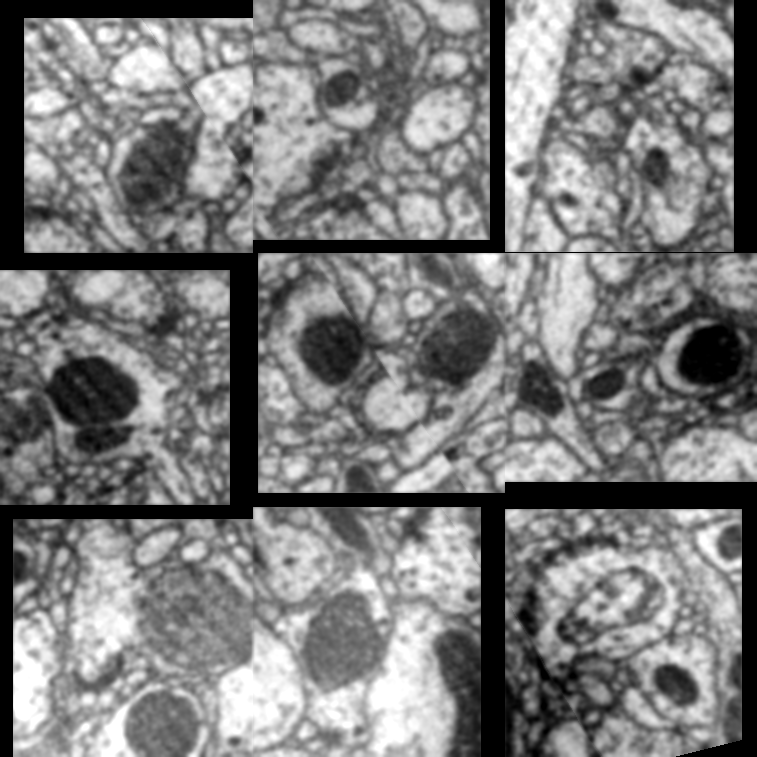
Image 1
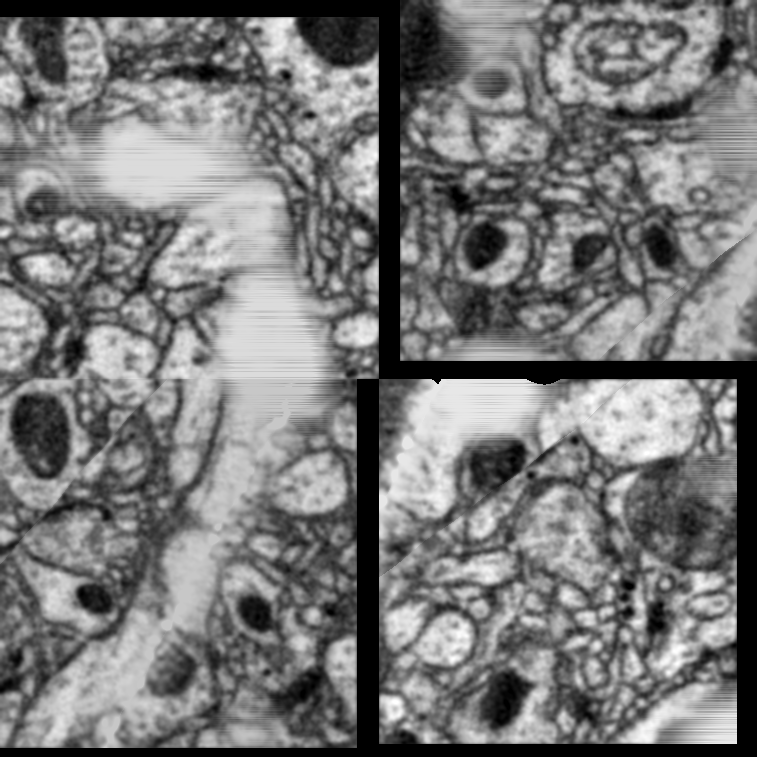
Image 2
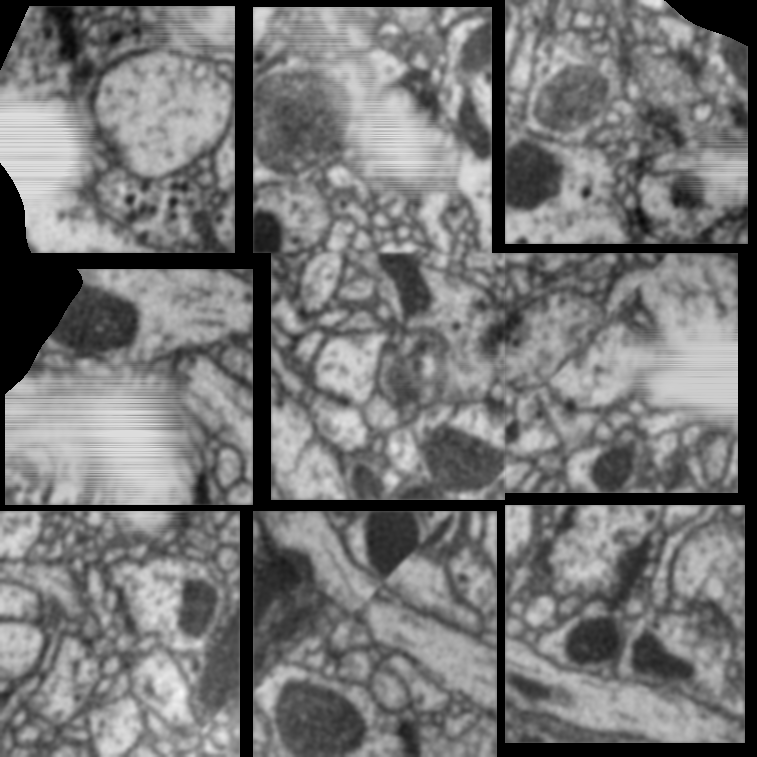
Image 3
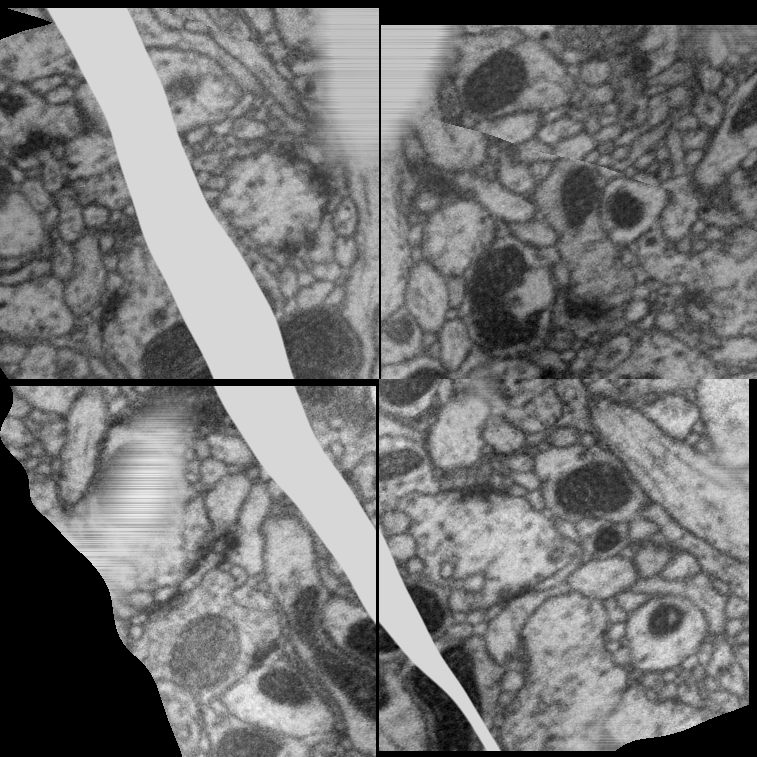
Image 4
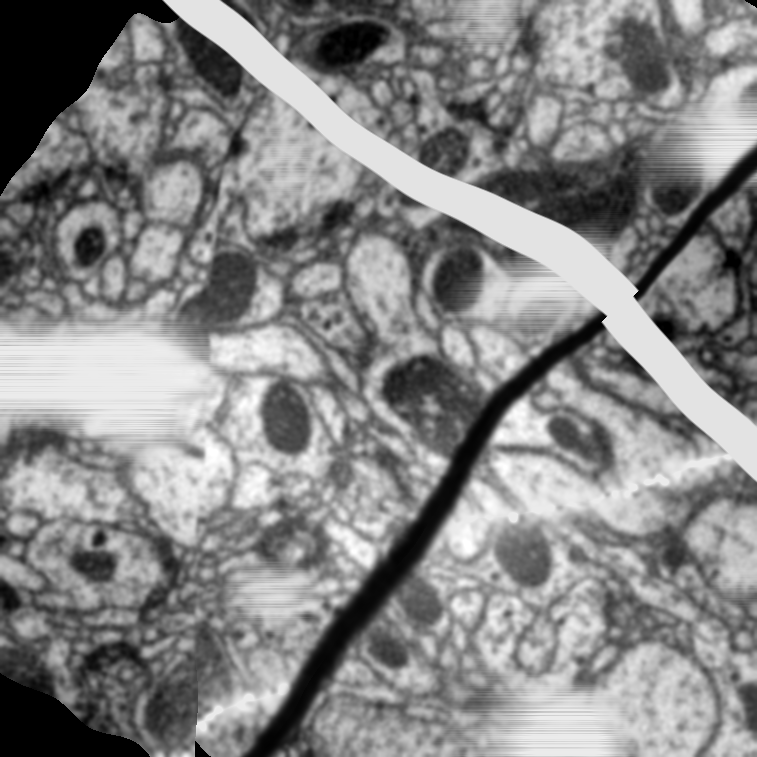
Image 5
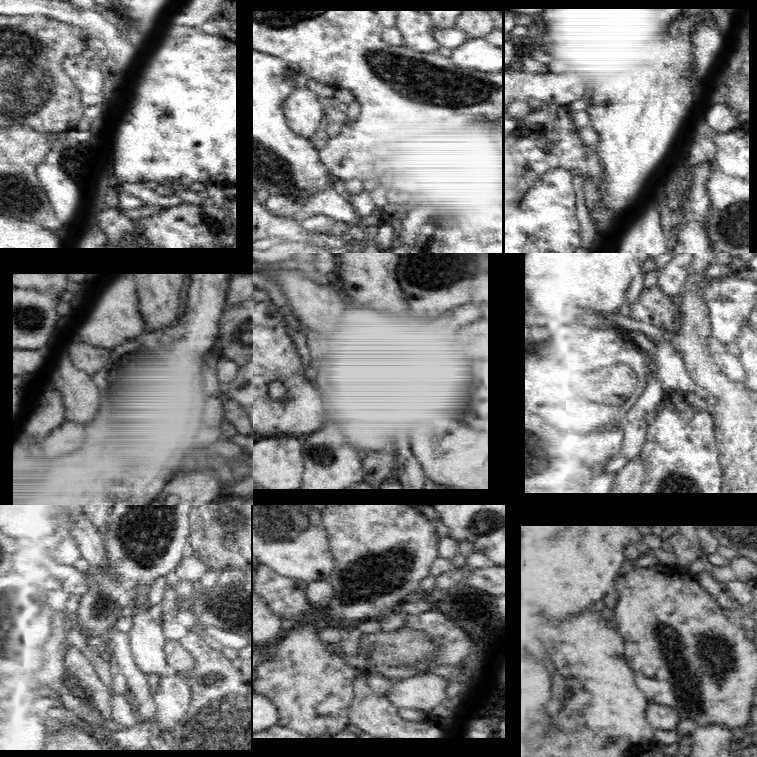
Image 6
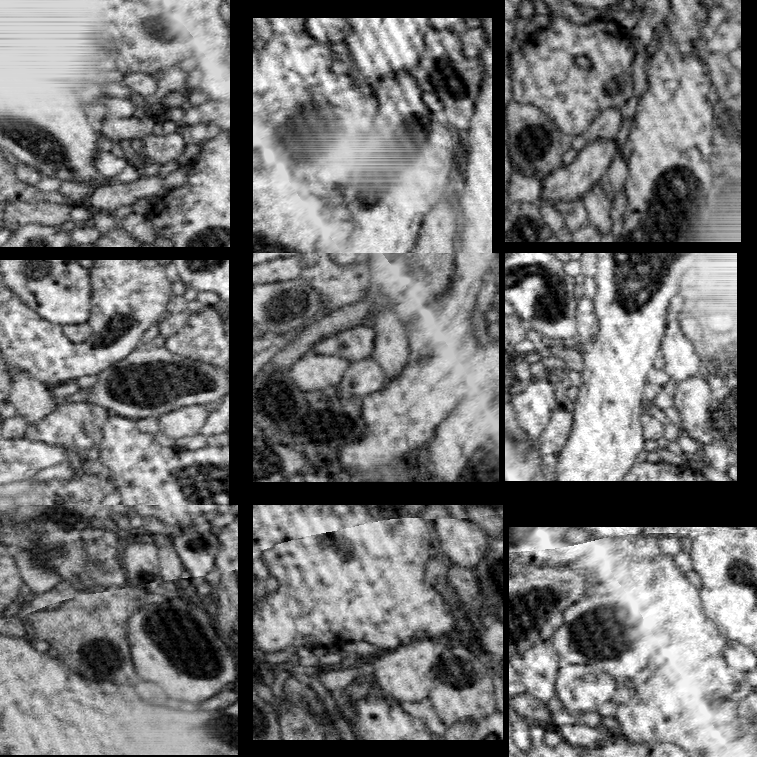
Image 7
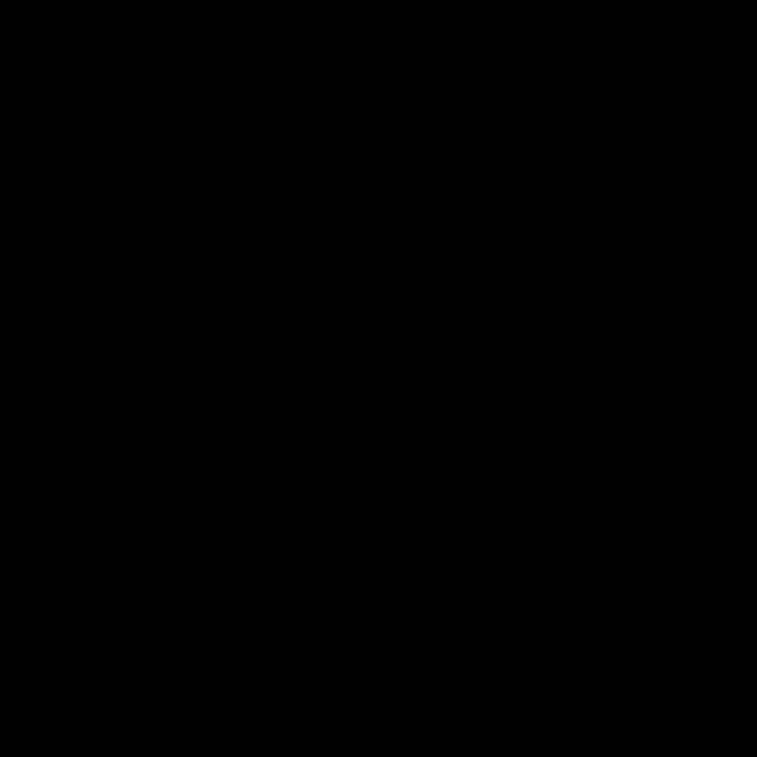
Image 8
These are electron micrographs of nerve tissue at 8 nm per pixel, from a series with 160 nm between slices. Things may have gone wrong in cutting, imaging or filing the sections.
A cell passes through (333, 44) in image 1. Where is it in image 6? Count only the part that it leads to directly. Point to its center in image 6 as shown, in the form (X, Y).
(331, 464)

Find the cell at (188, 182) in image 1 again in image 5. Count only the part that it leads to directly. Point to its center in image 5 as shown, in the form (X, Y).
(187, 494)

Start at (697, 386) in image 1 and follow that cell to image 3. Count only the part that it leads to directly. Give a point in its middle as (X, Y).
(157, 679)

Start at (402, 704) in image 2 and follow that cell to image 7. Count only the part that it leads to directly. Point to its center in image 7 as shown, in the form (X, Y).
(366, 376)

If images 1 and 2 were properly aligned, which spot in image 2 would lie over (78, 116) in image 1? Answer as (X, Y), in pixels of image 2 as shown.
(326, 316)

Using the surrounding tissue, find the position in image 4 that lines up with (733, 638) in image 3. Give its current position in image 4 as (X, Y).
(523, 706)

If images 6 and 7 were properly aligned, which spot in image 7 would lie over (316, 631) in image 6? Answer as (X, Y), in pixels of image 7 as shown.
(73, 374)

